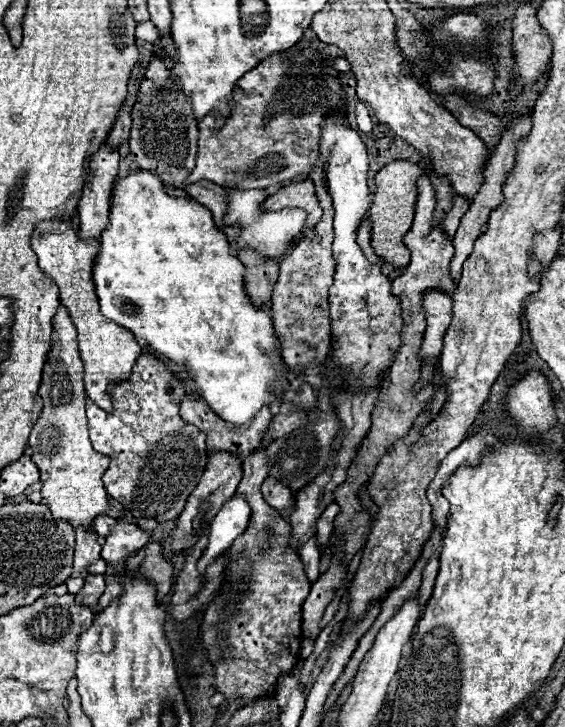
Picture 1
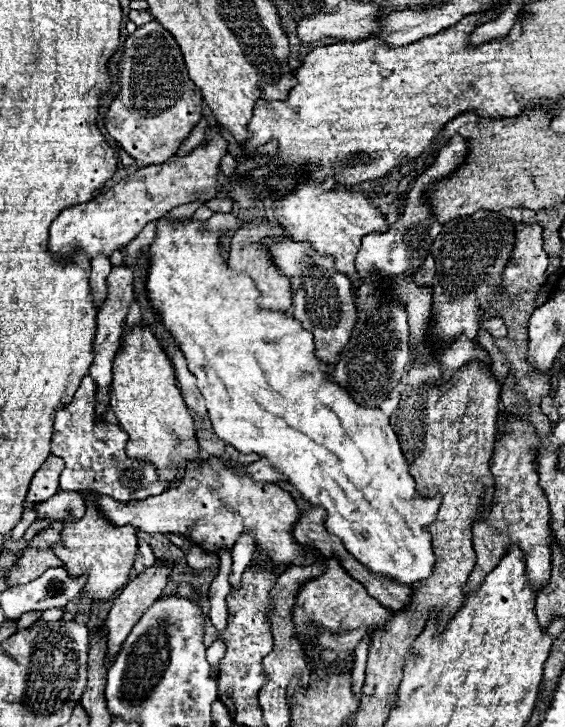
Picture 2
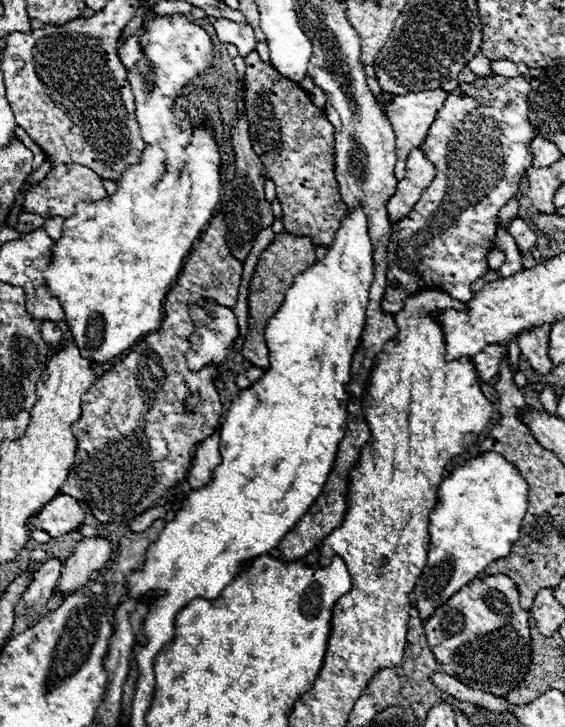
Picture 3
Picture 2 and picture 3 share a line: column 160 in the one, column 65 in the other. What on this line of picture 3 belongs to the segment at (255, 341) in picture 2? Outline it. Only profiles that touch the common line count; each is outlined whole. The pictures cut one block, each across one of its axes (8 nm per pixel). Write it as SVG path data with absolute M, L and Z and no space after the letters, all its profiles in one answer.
M196 128L188 146L186 174L172 184L160 184L166 172L166 152L158 146L146 146L142 162L128 168L116 182L116 194L100 202L78 202L76 214L64 220L62 236L52 246L52 260L44 272L46 290L58 298L66 316L70 334L80 354L96 364L114 360L130 350L142 336L156 332L164 318L164 298L176 282L194 240L210 224L220 202L220 154L210 130Z

